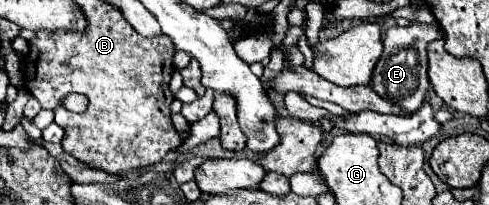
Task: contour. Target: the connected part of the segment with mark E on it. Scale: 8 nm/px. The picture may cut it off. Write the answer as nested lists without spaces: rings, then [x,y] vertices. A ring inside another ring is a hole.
[[[412,23],[408,27],[390,27],[384,33],[384,53],[374,67],[372,75],[372,89],[382,95],[384,99],[398,103],[408,113],[414,113],[426,99],[430,89],[428,83],[428,59],[426,59],[426,45],[434,39],[440,39],[442,33],[438,31],[438,23],[434,25],[418,25]]]

